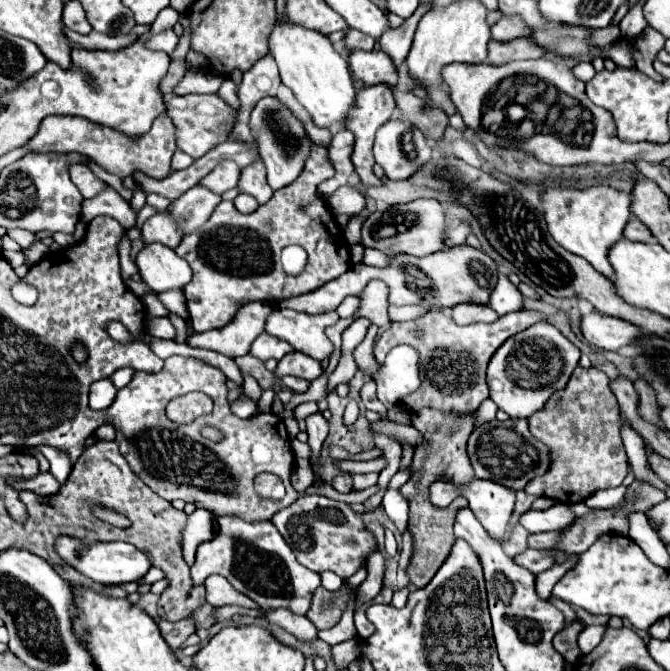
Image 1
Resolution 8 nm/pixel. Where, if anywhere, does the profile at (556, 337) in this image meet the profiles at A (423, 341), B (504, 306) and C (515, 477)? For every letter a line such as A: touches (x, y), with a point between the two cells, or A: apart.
A: touches (500, 345)
B: apart
C: touches (519, 417)

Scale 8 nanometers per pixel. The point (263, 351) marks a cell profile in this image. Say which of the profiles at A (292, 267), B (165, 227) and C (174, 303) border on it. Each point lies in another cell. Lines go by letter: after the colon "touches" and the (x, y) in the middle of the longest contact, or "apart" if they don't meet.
A: apart
B: apart
C: apart

